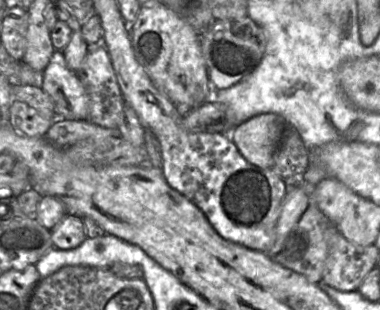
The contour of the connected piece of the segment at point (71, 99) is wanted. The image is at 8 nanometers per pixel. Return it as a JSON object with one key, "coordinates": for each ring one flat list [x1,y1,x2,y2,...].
{"coordinates":[[55,51,43,70,40,88,52,99,58,118,87,120,90,98,78,73,68,68,63,52]]}

